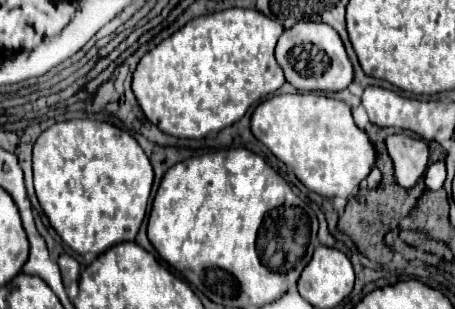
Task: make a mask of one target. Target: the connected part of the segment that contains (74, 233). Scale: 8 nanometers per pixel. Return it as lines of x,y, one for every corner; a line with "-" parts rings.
98,120
56,122
36,138
32,168
36,196
50,226
76,254
98,256
114,244
136,238
146,216
154,172
128,132

